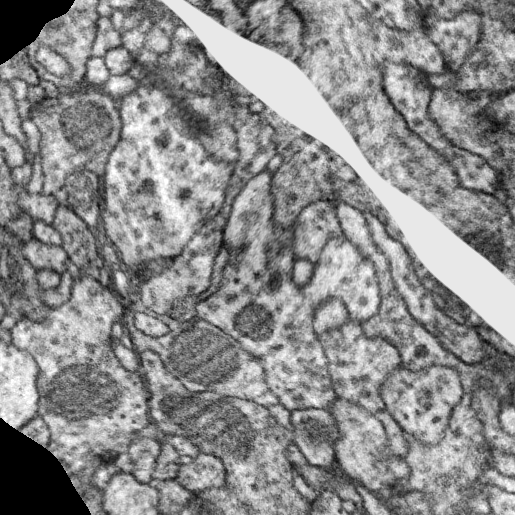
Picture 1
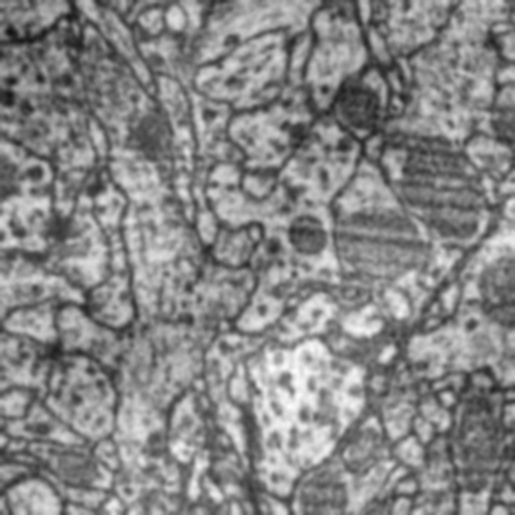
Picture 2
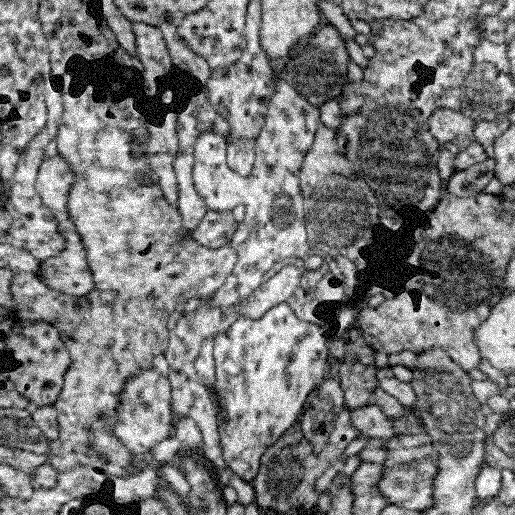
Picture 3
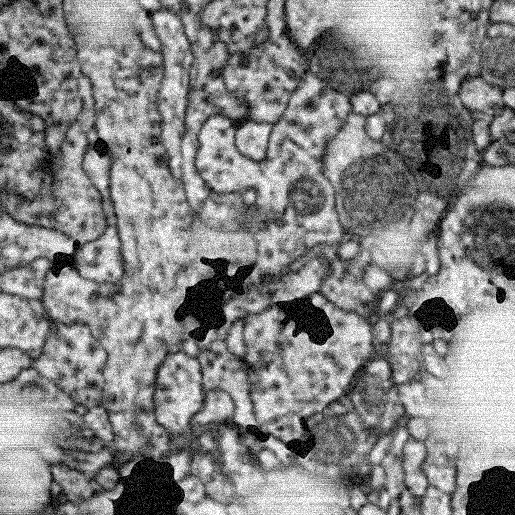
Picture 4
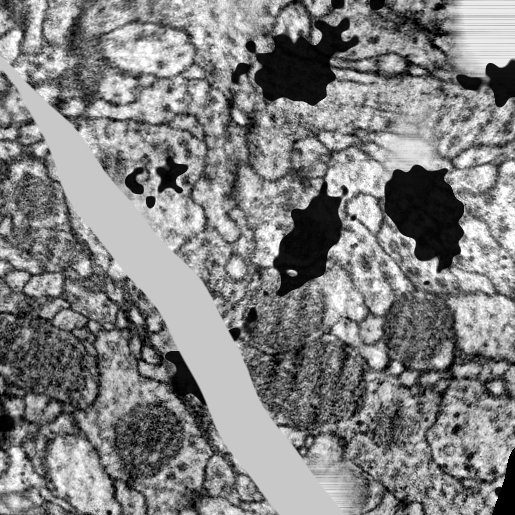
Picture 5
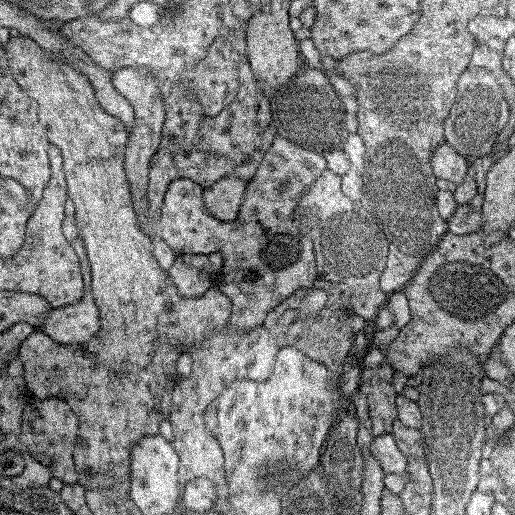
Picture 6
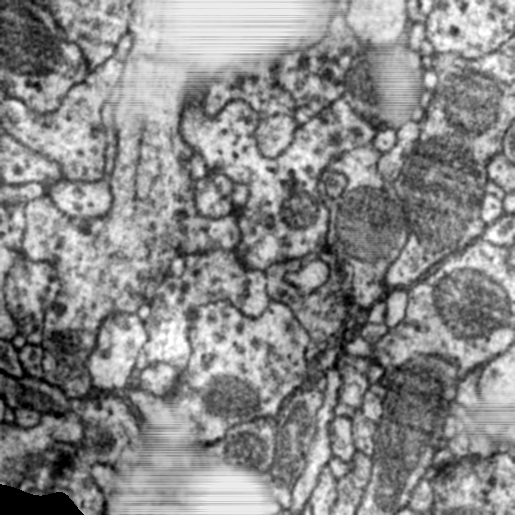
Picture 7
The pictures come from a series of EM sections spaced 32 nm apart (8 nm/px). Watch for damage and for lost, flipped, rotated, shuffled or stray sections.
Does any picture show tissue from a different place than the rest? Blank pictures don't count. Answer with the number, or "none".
none

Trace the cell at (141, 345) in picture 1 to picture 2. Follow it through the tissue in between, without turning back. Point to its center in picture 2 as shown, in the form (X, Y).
(381, 242)

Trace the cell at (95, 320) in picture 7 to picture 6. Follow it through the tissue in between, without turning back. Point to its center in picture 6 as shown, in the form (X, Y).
(124, 383)

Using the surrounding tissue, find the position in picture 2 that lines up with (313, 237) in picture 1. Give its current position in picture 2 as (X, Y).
(240, 243)

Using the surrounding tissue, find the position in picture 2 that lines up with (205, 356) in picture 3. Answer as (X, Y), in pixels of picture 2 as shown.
(237, 376)

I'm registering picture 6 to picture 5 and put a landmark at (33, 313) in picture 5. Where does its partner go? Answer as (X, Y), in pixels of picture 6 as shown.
(420, 449)

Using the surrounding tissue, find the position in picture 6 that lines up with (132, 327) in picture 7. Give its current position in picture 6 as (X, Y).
(160, 450)

